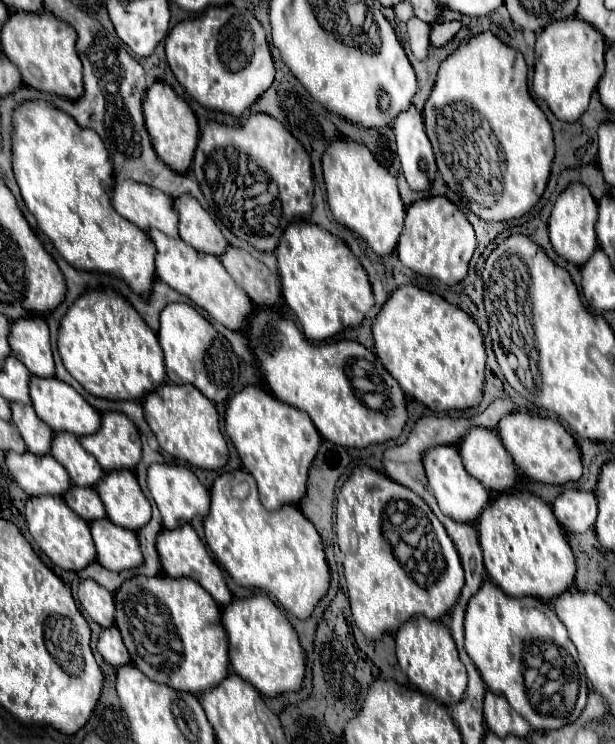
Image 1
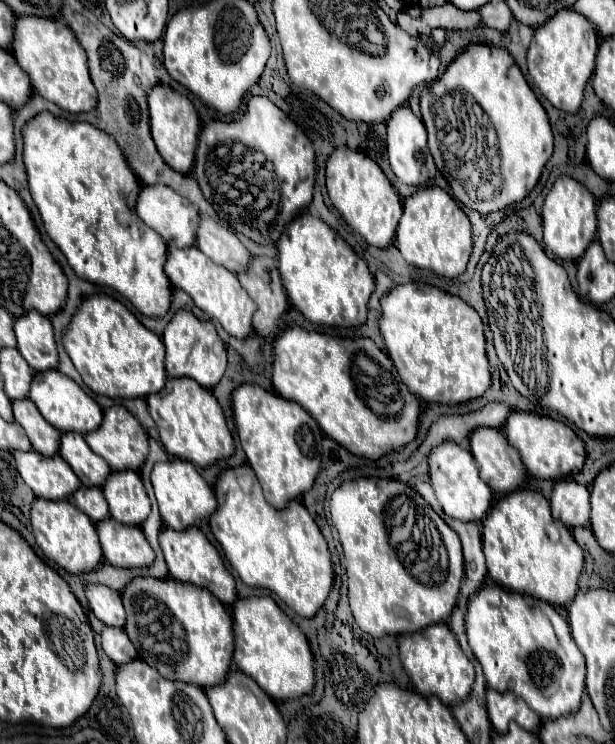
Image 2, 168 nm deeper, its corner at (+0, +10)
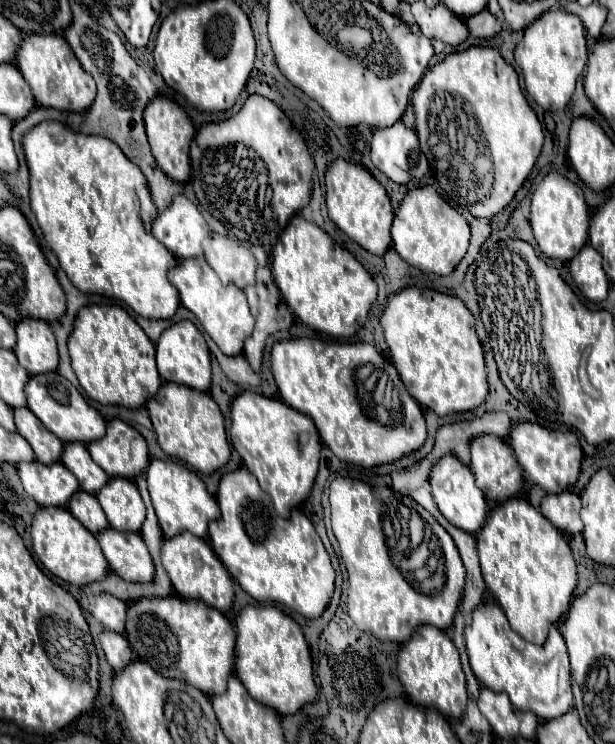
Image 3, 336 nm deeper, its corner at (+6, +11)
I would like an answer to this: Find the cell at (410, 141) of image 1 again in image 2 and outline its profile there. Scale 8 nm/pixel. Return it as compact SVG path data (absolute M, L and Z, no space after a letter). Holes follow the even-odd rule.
M401 105L399 109L395 109L395 113L387 121L387 153L393 173L407 185L425 185L437 173L433 157L427 147L425 125L421 123L419 117L413 115L409 105Z

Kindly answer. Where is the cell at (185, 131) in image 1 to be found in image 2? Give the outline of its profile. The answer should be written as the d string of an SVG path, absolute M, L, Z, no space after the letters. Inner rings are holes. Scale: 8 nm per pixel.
M155 85L149 93L149 115L151 115L151 135L157 145L157 151L165 159L165 163L179 171L189 173L195 159L195 147L197 147L197 135L199 135L199 115L193 107L193 103L173 91L165 85Z

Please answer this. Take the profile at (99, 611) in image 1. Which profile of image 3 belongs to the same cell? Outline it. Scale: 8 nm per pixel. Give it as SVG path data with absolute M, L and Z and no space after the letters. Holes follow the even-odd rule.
M99 594L91 608L93 618L97 618L107 630L121 634L125 632L125 612L127 612L127 602L113 598L111 594Z

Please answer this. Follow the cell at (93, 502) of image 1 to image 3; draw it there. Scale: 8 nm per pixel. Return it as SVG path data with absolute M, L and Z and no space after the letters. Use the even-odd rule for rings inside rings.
M79 490L77 494L73 494L73 500L69 502L69 510L81 524L85 524L85 528L91 534L103 532L109 526L105 520L103 508L97 504L97 498L93 494Z

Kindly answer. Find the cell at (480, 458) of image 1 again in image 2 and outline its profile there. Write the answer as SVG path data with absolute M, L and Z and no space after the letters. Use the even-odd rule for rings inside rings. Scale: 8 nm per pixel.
M479 427L471 433L469 441L479 473L495 493L511 493L521 485L525 467L517 451L509 449L507 437L499 429Z

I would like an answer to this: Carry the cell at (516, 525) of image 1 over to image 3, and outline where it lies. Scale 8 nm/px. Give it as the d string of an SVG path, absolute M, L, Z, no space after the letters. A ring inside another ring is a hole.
M513 498L503 504L499 504L491 514L481 532L477 534L477 550L481 552L481 564L483 564L483 578L489 588L489 592L497 598L503 612L507 614L507 620L511 628L525 640L543 646L547 640L547 632L551 624L557 624L557 620L569 610L575 584L577 584L577 570L575 560L571 554L571 548L563 534L559 534L549 520L541 516L537 508L533 508L523 498Z

